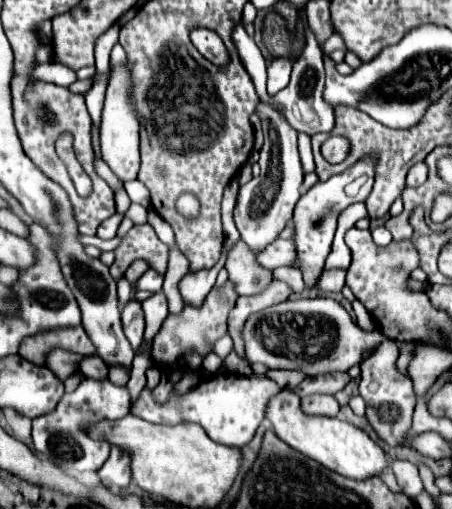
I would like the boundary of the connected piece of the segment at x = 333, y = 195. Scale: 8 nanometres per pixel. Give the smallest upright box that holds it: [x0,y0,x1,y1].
[292,155,376,287]

